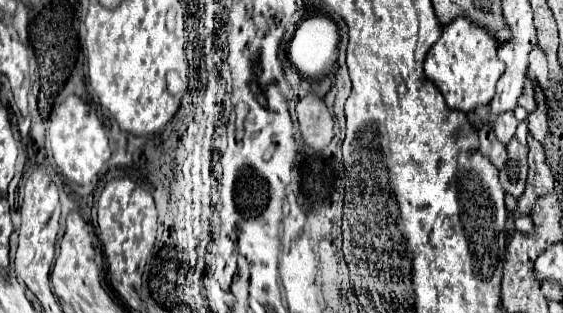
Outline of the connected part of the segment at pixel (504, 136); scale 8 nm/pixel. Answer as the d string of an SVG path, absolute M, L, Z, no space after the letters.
M503 112L503 114L499 114L497 120L495 120L495 124L493 124L493 132L495 132L497 140L503 142L503 144L509 144L511 138L515 136L517 124L519 124L519 122L515 120L513 112Z

